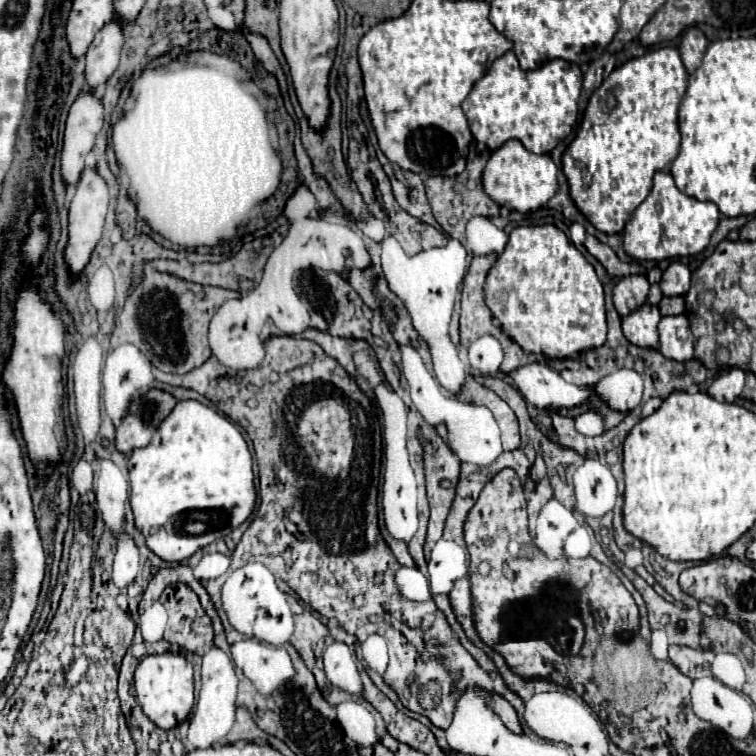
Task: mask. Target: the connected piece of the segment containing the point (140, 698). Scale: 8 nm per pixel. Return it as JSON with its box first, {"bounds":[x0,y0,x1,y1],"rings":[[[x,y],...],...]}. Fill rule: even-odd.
{"bounds":[135,652,193,730],"rings":[[[171,652],[161,656],[145,656],[135,670],[135,690],[137,702],[151,722],[165,730],[175,728],[189,718],[193,708],[193,664],[187,662],[185,656]]]}

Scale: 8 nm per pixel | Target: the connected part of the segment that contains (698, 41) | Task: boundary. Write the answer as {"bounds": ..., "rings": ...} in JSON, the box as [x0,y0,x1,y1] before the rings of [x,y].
{"bounds":[679,28,709,74],"rings":[[[687,28],[683,32],[679,52],[681,52],[681,60],[683,60],[689,74],[693,74],[701,66],[707,44],[709,44],[709,40],[705,38],[705,34],[699,28]]]}

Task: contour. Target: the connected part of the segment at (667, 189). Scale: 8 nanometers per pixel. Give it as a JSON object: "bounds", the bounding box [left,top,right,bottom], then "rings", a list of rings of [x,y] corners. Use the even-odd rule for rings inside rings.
{"bounds":[623,172,719,260],"rings":[[[657,172],[649,196],[631,214],[625,232],[623,248],[635,260],[665,260],[703,252],[719,224],[719,208],[713,202],[695,200],[677,190],[669,172]]]}

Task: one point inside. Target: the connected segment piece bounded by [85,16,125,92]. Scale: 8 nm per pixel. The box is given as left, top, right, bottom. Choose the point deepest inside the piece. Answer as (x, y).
(103, 55)

